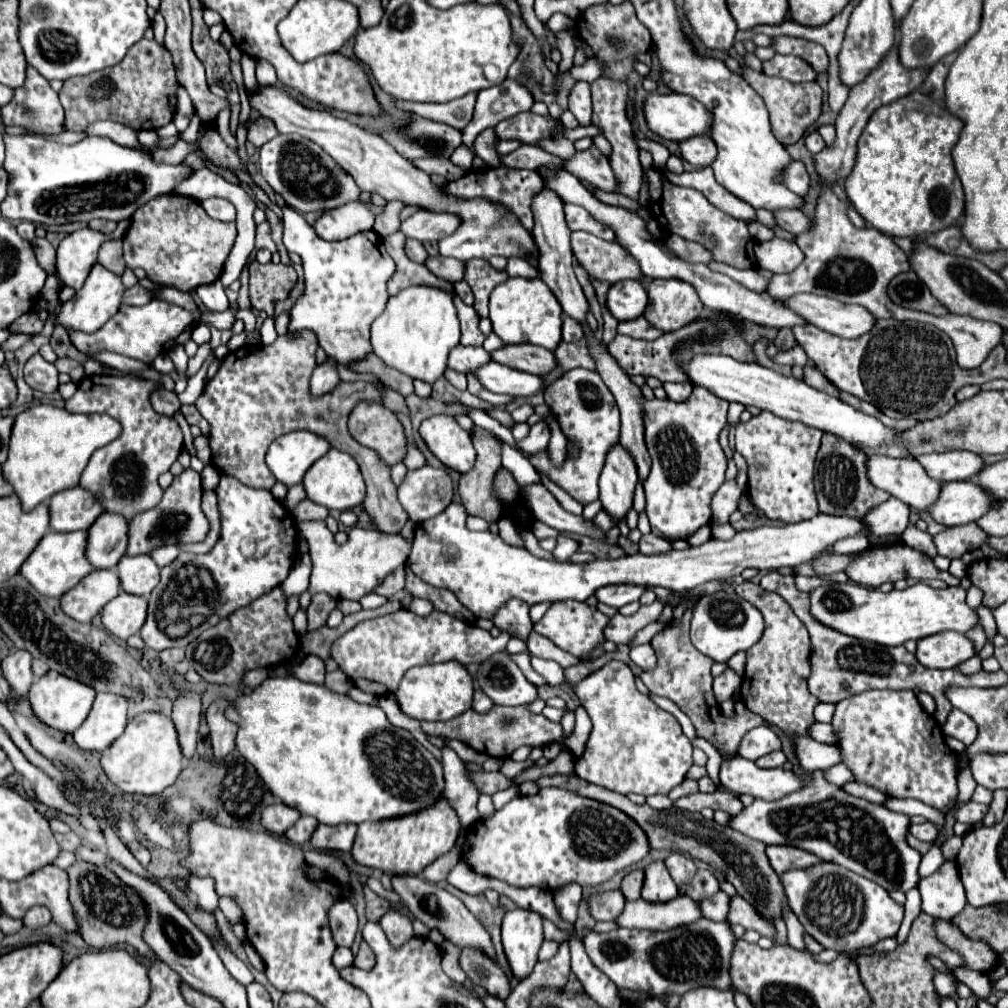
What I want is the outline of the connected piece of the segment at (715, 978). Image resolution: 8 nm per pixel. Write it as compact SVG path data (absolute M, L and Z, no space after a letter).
M711 919L687 925L687 929L641 931L617 929L611 933L595 933L583 929L583 943L591 961L619 987L645 991L653 997L663 993L685 993L699 985L729 989L729 955L735 945L731 925L719 925Z

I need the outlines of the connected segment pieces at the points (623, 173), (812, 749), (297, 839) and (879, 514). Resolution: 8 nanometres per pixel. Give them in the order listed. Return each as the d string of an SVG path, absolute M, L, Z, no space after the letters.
M601 77L591 83L591 95L593 95L593 117L591 125L599 127L603 131L603 137L611 143L613 151L609 155L609 163L615 169L615 177L619 177L619 193L637 199L643 179L643 169L639 163L639 145L635 141L635 133L631 127L631 121L627 117L627 99L629 99L629 85L625 81Z
M795 735L793 743L797 747L797 757L799 757L801 765L809 771L827 769L835 763L841 763L841 755L835 745L815 743L811 737L805 737L805 735L799 735L799 737Z
M303 815L303 817L285 833L285 837L287 837L289 841L297 843L297 845L305 845L305 843L309 843L309 839L311 839L311 835L315 833L317 825L319 825L319 823L315 821L315 817Z
M891 497L887 499L883 505L875 507L869 515L867 515L867 525L871 525L871 533L873 535L891 535L891 533L903 533L905 527L909 525L909 505L905 505L903 501Z

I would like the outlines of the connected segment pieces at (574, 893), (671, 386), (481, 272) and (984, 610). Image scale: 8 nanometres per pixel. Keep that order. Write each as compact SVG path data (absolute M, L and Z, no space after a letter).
M567 885L567 889L559 889L553 893L555 905L563 919L575 921L577 919L577 905L581 901L581 887L579 885Z
M666 382L663 383L663 389L667 391L669 399L685 401L693 390L693 384L690 382Z
M479 259L479 261L469 261L467 263L465 281L473 289L473 295L475 295L473 307L475 307L477 315L487 317L489 315L489 307L487 307L489 305L489 295L497 285L507 281L507 273L505 271L495 271L485 259Z
M981 604L976 611L979 615L980 624L985 631L987 639L989 641L992 641L997 633L997 627L995 619L993 617L993 611L983 604Z

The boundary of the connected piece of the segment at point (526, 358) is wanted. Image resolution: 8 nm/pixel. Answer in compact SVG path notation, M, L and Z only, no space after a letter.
M505 345L499 353L493 353L491 359L533 375L547 375L557 367L555 353L537 345Z

